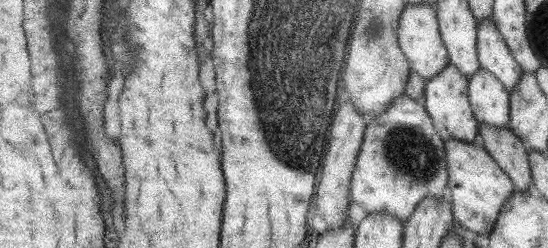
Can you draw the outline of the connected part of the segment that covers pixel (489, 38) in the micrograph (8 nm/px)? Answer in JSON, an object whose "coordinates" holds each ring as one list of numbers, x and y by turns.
{"coordinates":[[491,17,478,21,478,60,480,67,495,75,507,91,511,91,523,75,523,68,517,63,505,44,500,31]]}

